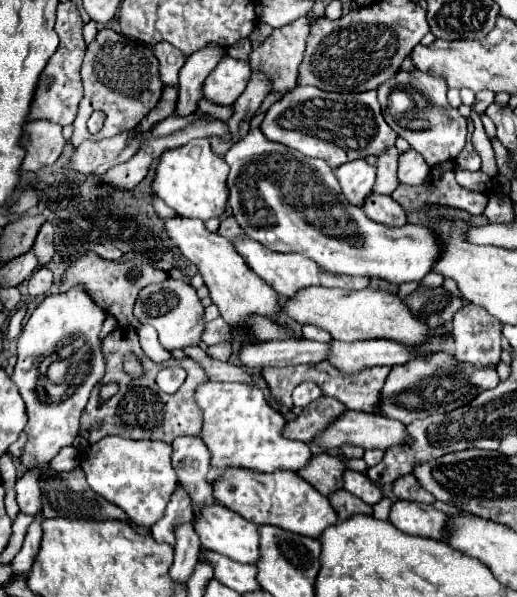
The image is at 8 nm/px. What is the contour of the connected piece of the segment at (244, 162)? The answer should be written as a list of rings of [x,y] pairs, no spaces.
[[[252,128],[244,138],[234,142],[232,148],[224,154],[224,160],[230,166],[228,204],[234,218],[248,238],[260,242],[272,252],[298,252],[316,260],[332,274],[384,278],[392,284],[420,282],[442,254],[442,244],[434,230],[414,224],[406,224],[402,228],[386,228],[378,222],[370,222],[362,208],[344,202],[334,170],[326,162],[318,158],[306,158],[298,150],[268,140],[260,128]]]

